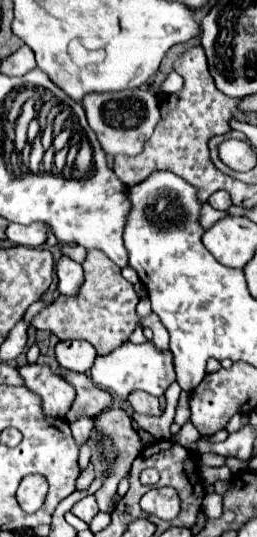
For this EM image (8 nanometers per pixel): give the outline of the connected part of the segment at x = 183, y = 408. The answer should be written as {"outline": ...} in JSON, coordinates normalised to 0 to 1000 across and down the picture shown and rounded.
{"outline":[[[704,730],[696,749],[689,749],[689,767],[681,767],[681,786],[712,793],[735,786],[735,730]]]}

